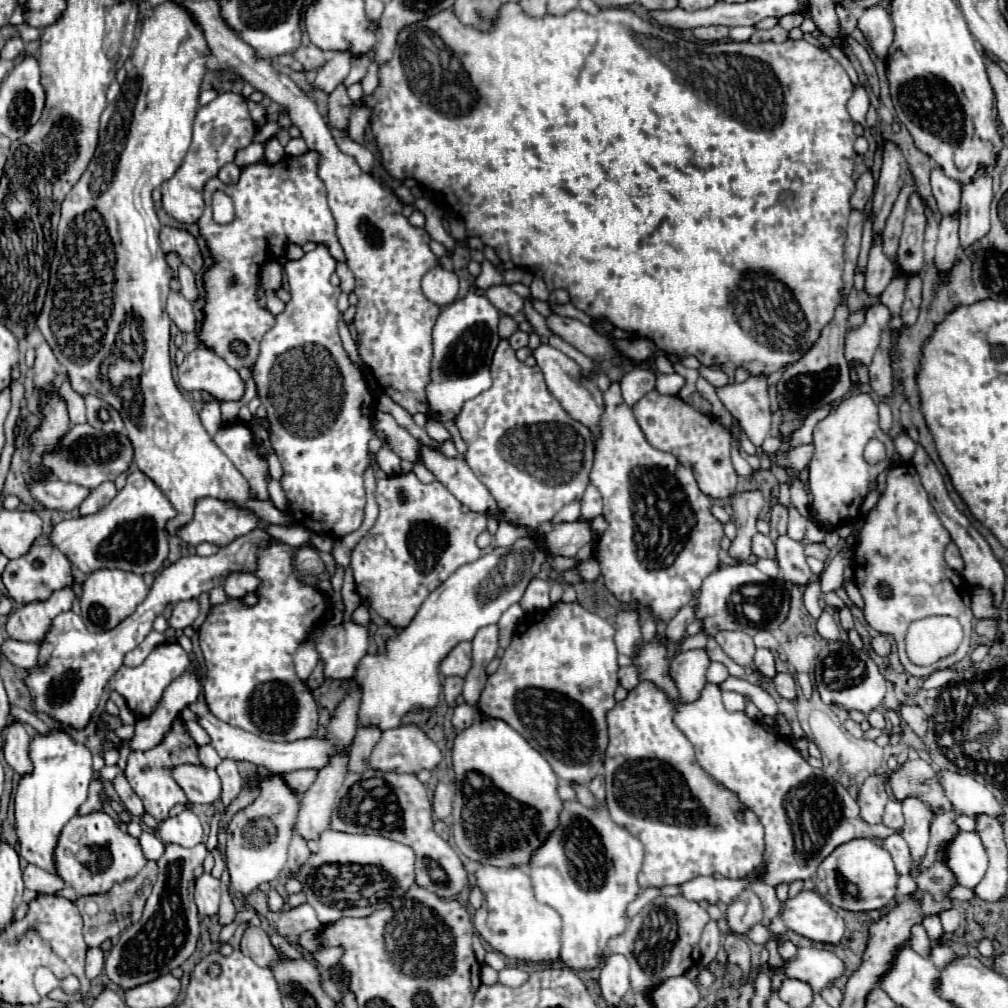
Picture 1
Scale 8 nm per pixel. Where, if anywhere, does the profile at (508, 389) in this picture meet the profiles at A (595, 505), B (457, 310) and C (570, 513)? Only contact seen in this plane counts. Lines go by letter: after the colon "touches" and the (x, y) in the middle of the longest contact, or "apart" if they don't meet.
A: touches (584, 491)
B: touches (472, 398)
C: touches (564, 506)

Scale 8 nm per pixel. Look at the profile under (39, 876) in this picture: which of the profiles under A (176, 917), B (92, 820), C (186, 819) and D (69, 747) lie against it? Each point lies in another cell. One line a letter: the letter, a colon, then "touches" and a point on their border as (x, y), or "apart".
A: apart
B: touches (61, 878)
C: apart
D: touches (42, 868)

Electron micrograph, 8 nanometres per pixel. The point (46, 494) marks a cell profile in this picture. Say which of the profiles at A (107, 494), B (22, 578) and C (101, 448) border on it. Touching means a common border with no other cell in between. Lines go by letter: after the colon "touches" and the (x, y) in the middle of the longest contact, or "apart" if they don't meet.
A: touches (83, 500)
B: apart
C: touches (69, 482)

